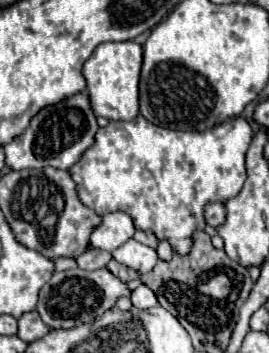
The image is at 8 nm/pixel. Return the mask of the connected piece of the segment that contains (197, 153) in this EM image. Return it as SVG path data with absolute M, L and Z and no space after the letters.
M136 116L130 122L108 122L108 126L100 128L94 144L68 172L76 182L76 192L84 206L92 208L96 214L122 210L132 218L136 230L154 234L158 242L168 240L174 254L188 256L194 246L194 232L206 228L204 208L210 202L228 202L242 190L250 142L252 130L244 118L232 118L206 132L178 132L152 126L144 116Z

